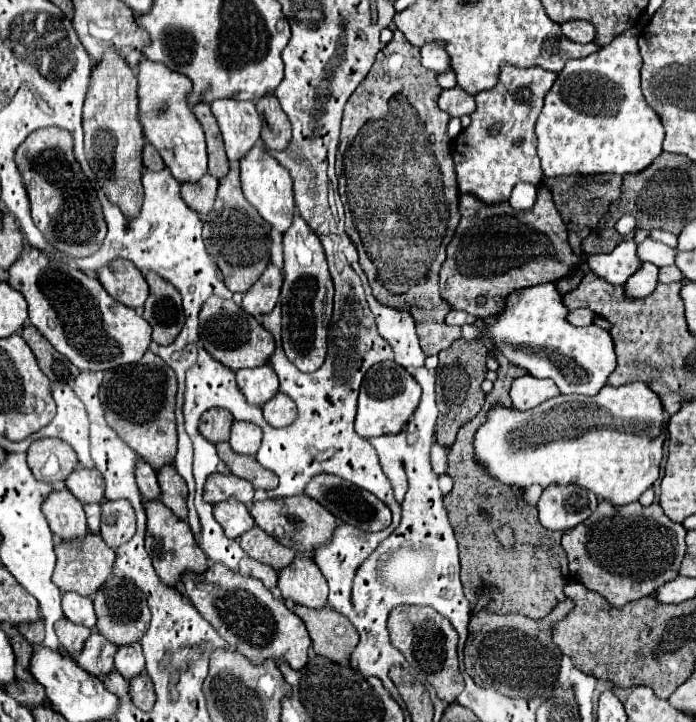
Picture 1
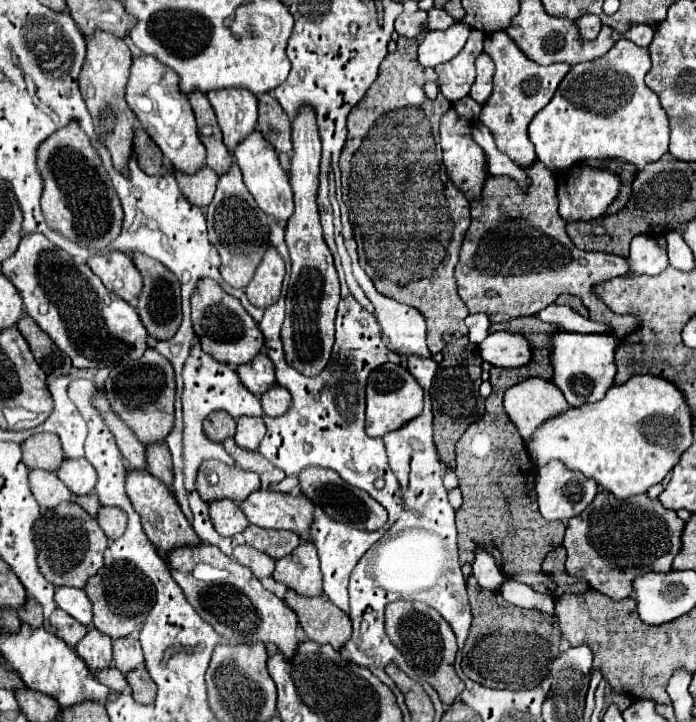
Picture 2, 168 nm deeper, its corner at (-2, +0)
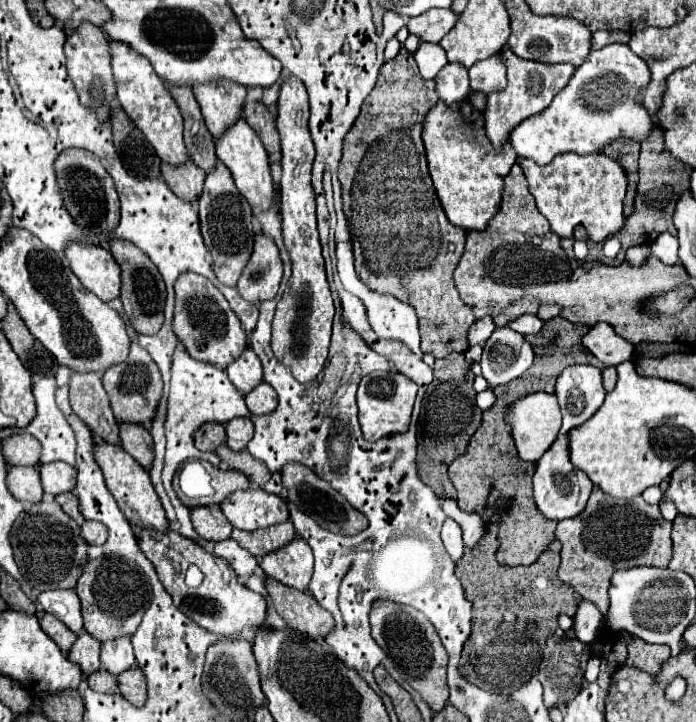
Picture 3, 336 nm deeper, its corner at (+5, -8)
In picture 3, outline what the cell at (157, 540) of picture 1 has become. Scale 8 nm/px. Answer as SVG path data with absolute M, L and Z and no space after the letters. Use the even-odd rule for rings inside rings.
M95 441L93 453L95 453L95 461L97 461L99 469L103 471L107 489L117 499L117 505L123 511L123 515L127 517L127 521L135 529L153 527L157 531L167 531L165 509L163 509L153 485L149 481L149 473L121 445L105 445L105 441Z

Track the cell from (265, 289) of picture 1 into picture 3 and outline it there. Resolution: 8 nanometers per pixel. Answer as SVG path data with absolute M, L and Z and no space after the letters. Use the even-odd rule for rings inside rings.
M265 233L255 235L253 253L237 283L241 297L255 305L259 301L273 299L279 291L281 277L283 277L283 263L273 237Z

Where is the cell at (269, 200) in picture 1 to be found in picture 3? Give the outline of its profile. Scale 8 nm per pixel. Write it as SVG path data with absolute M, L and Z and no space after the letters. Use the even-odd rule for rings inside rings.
M239 119L233 127L229 127L219 139L215 139L215 151L217 157L227 165L227 169L233 175L233 181L237 189L245 195L245 199L259 207L259 209L269 209L269 205L275 201L275 187L271 179L271 169L269 169L269 159L267 151L261 145L257 133L247 125L245 119Z

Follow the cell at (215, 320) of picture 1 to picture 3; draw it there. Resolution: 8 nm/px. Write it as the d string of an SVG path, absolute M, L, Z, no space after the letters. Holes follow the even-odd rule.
M181 273L181 277L177 277L175 281L173 331L193 359L219 365L223 369L225 365L235 361L247 347L241 321L229 307L223 293L207 277L201 277L197 273Z

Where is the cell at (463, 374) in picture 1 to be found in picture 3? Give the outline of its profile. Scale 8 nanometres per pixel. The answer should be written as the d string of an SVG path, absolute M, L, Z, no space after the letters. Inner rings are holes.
M451 353L445 359L437 359L435 367L433 367L433 383L427 387L425 399L423 399L423 409L419 413L419 449L417 449L417 471L419 477L425 485L429 485L433 489L433 493L441 499L457 499L455 487L449 481L447 469L449 465L457 459L457 455L465 453L471 435L477 431L477 427L481 425L481 413L475 413L475 389L473 389L473 381L475 375L469 367L469 363L465 361L463 353Z

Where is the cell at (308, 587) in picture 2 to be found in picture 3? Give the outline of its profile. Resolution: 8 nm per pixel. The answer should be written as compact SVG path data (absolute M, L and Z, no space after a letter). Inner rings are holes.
M295 537L289 545L267 553L259 565L269 577L277 579L279 583L307 591L313 575L313 553L301 537Z

